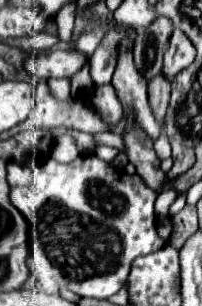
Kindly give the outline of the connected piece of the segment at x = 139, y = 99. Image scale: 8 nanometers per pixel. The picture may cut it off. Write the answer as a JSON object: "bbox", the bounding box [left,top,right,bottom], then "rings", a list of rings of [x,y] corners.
{"bbox":[111,48,164,140],"rings":[[[132,48],[124,50],[117,60],[115,72],[111,84],[116,88],[118,100],[122,102],[122,108],[132,110],[134,120],[138,126],[144,130],[144,134],[152,140],[156,140],[164,128],[160,124],[148,104],[148,92],[146,92],[146,78],[136,70],[134,58],[132,58]]]}

